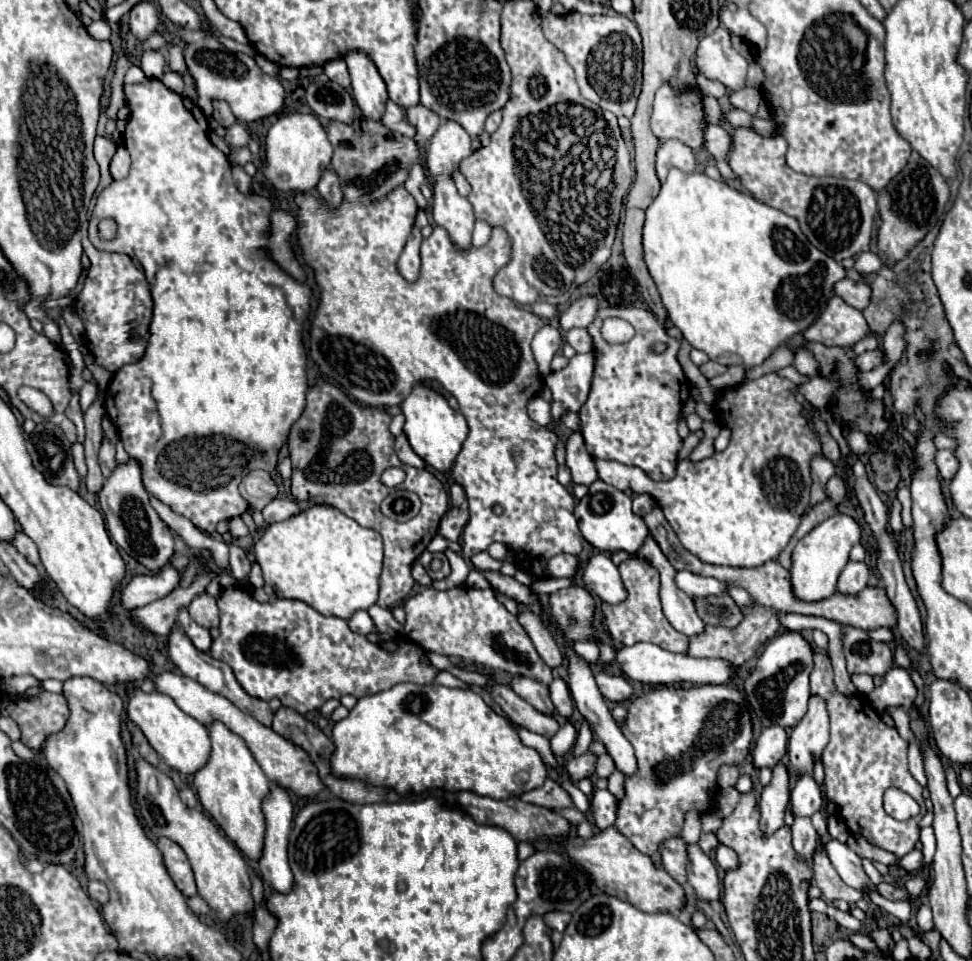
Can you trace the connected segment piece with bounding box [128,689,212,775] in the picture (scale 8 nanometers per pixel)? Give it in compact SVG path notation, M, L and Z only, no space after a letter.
M134 689L130 693L128 701L128 717L142 729L150 745L156 749L156 753L164 759L164 763L184 775L194 775L200 771L208 759L210 759L210 735L208 729L186 715L178 705L162 693L142 693L140 689Z

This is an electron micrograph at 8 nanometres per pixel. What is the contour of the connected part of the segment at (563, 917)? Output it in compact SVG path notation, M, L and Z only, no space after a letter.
M552 911L552 913L546 913L544 915L544 923L550 927L550 929L556 929L560 933L564 933L566 925L570 923L572 915L570 913L560 913L560 911Z

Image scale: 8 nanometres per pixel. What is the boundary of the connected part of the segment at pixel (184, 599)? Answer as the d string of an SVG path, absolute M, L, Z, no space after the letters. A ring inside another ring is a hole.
M204 569L202 575L198 575L198 579L194 579L194 583L190 583L190 587L176 587L168 597L158 599L150 605L144 605L140 609L134 609L134 619L148 631L156 633L156 635L168 635L170 629L176 625L176 617L178 611L182 607L188 607L190 601L202 593L206 593L208 583L216 577L216 571L212 569Z

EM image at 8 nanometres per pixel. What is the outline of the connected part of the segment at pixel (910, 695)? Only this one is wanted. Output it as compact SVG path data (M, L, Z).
M892 667L884 675L884 683L876 687L870 695L868 701L870 705L882 713L886 707L910 707L916 699L916 685L910 679L910 673L902 667Z

